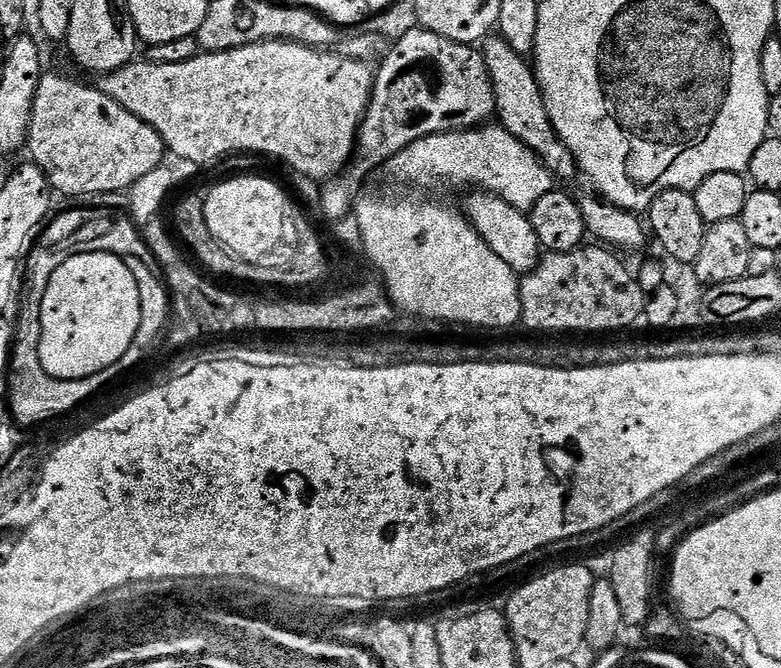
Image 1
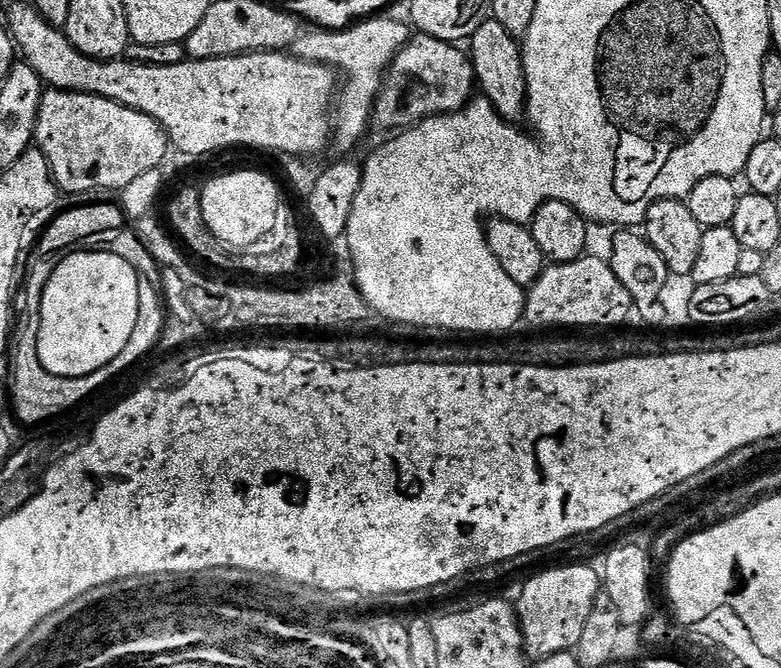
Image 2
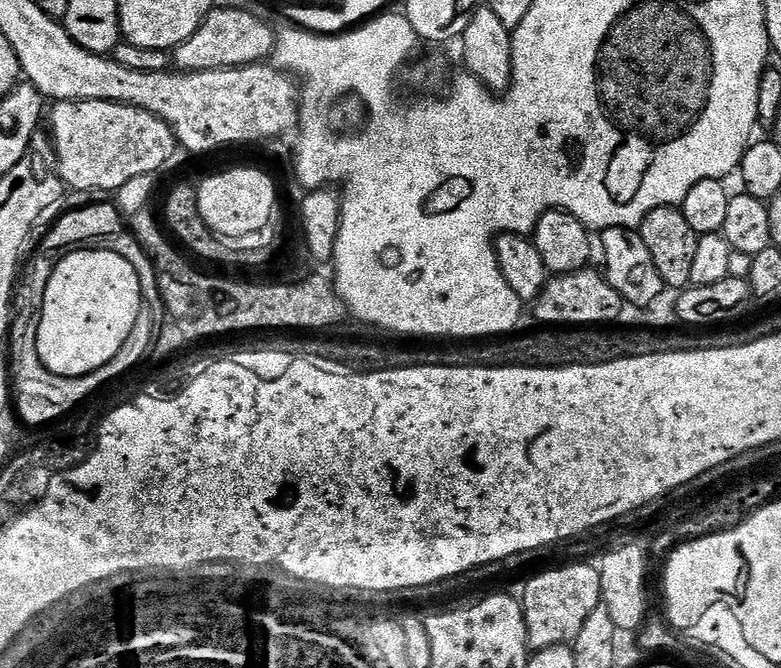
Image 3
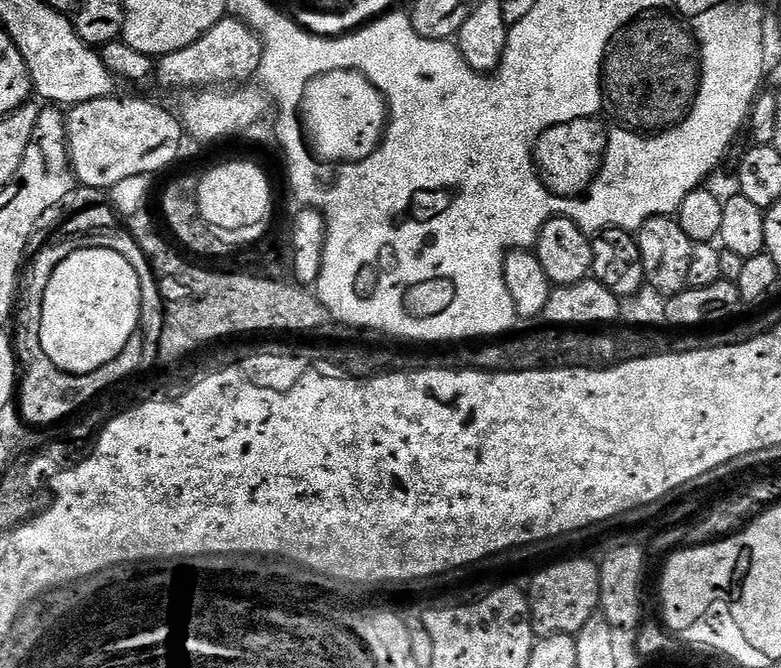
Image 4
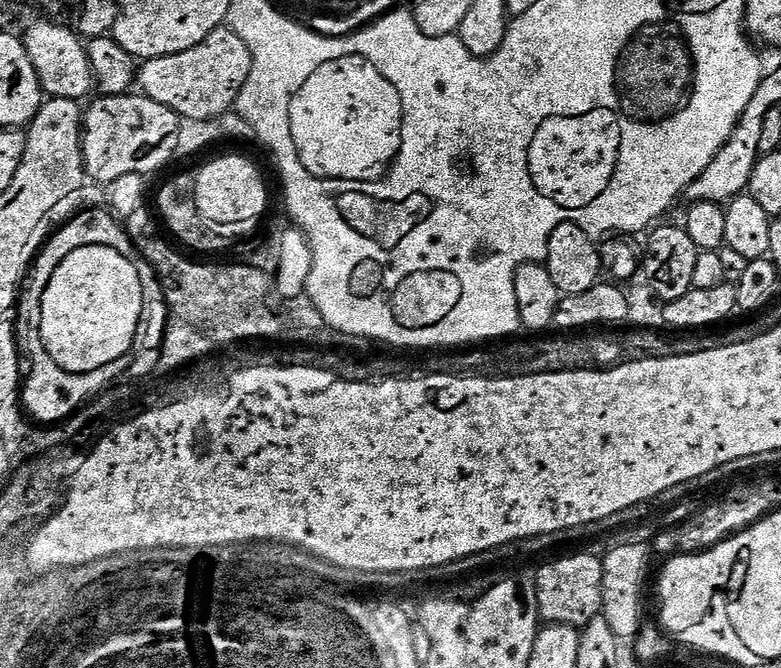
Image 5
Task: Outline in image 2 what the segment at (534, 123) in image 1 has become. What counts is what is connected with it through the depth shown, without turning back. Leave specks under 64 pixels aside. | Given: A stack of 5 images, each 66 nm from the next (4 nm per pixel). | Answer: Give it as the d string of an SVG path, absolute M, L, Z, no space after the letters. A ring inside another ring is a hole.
M484 20L478 30L474 30L470 41L470 59L475 68L475 79L483 99L489 100L494 110L503 120L523 121L526 116L528 83L524 73L524 53L519 39L506 30L497 20Z

